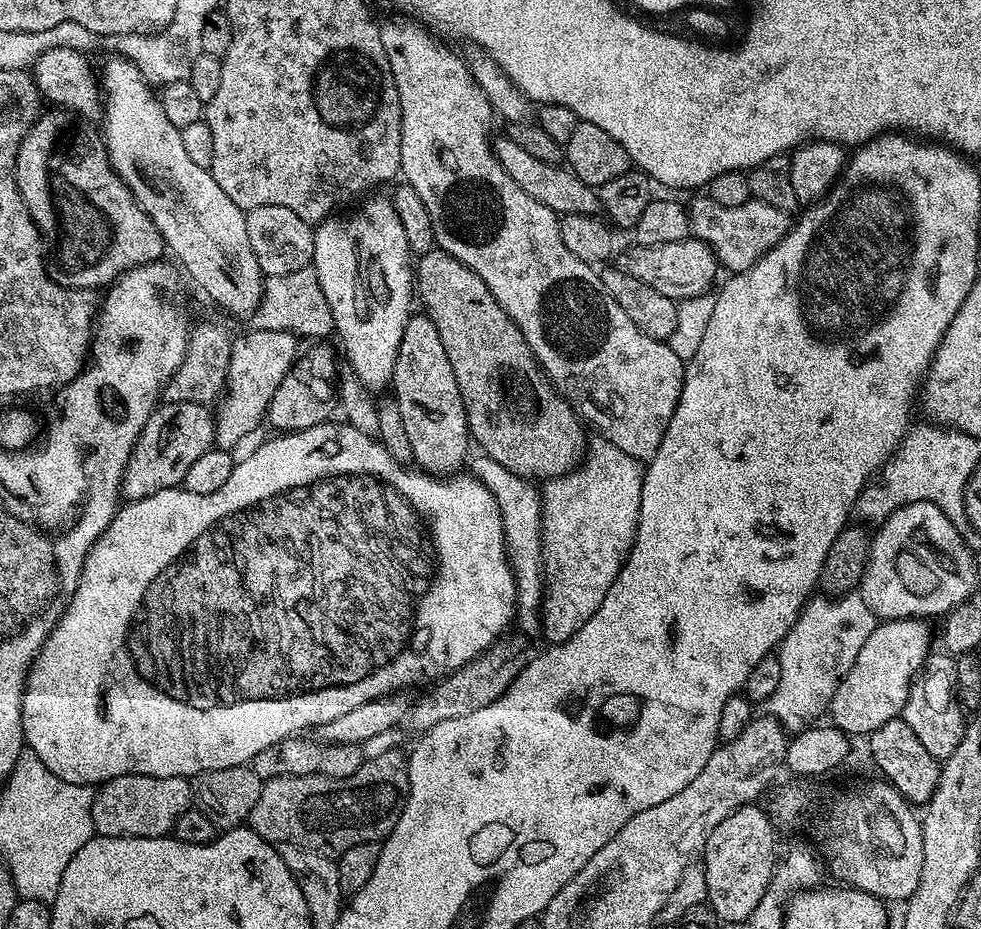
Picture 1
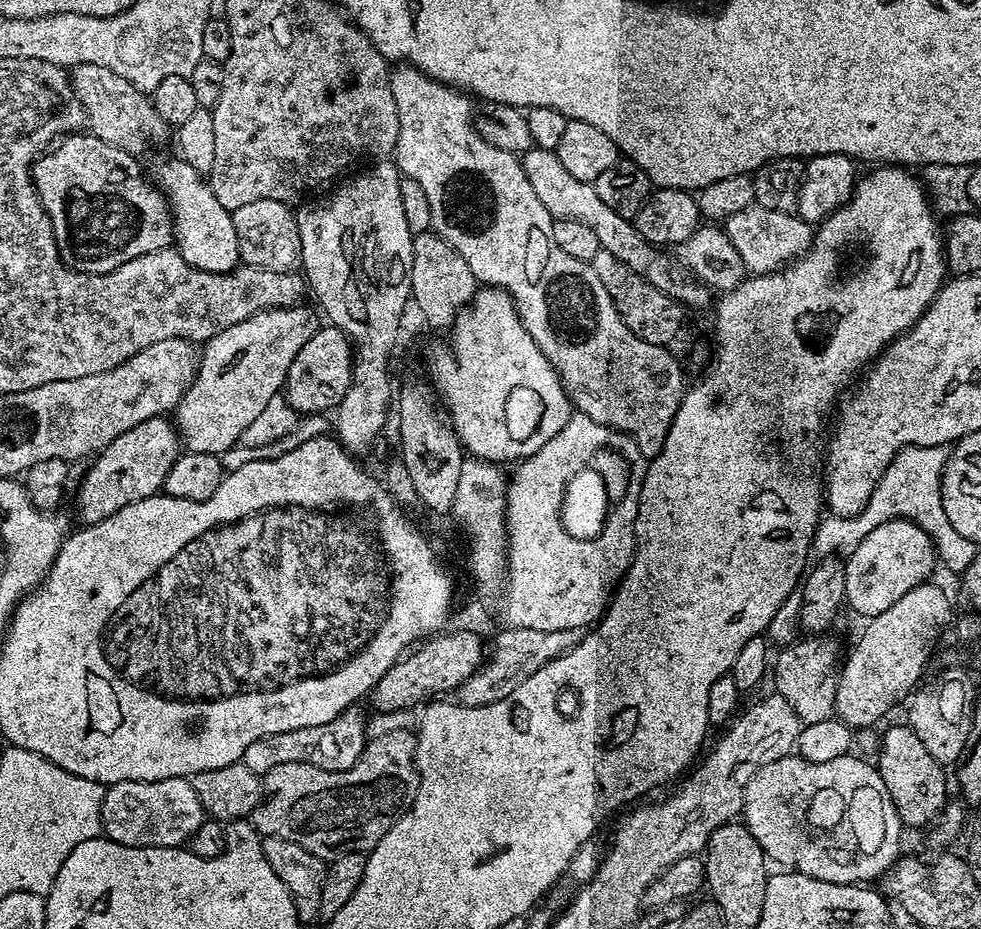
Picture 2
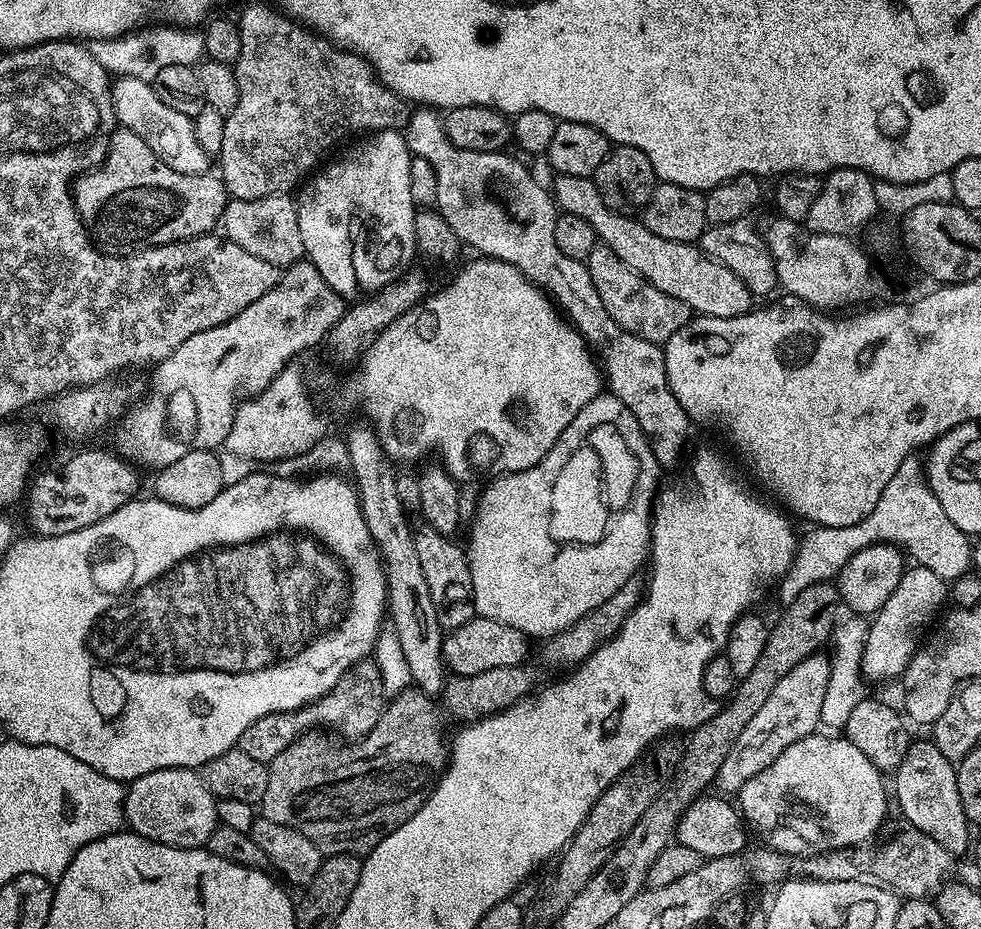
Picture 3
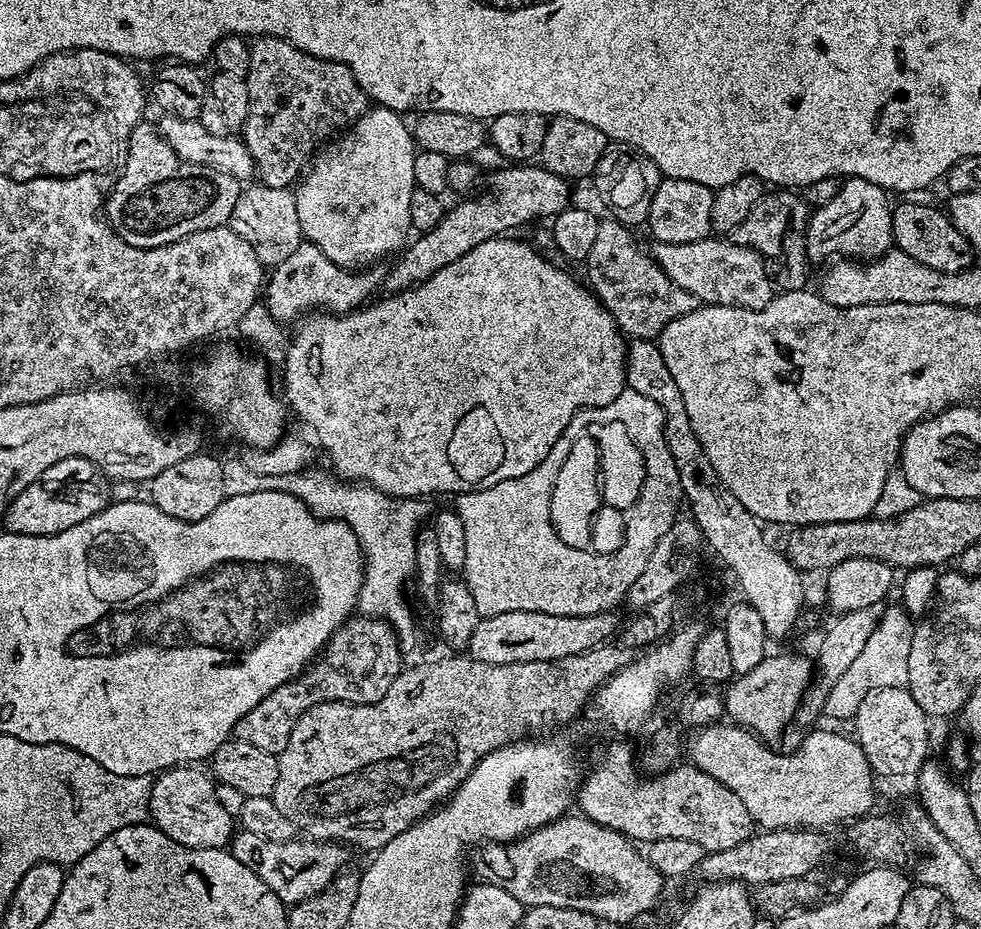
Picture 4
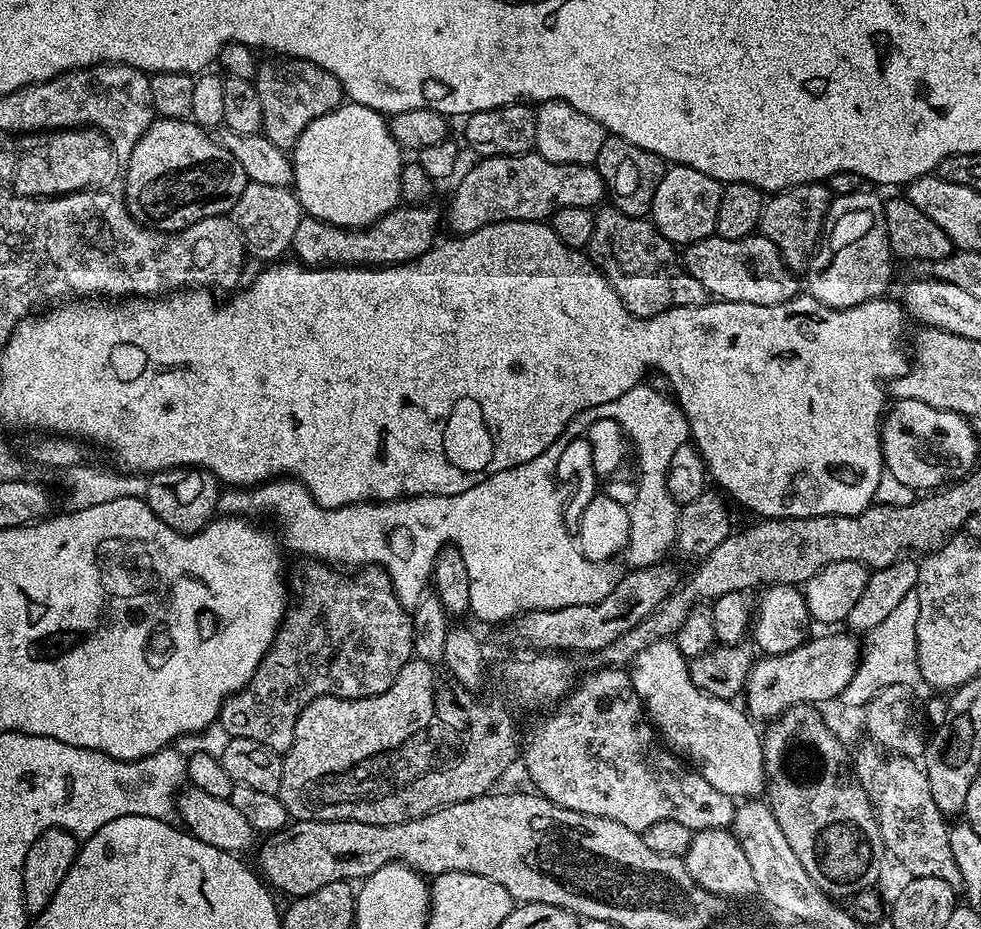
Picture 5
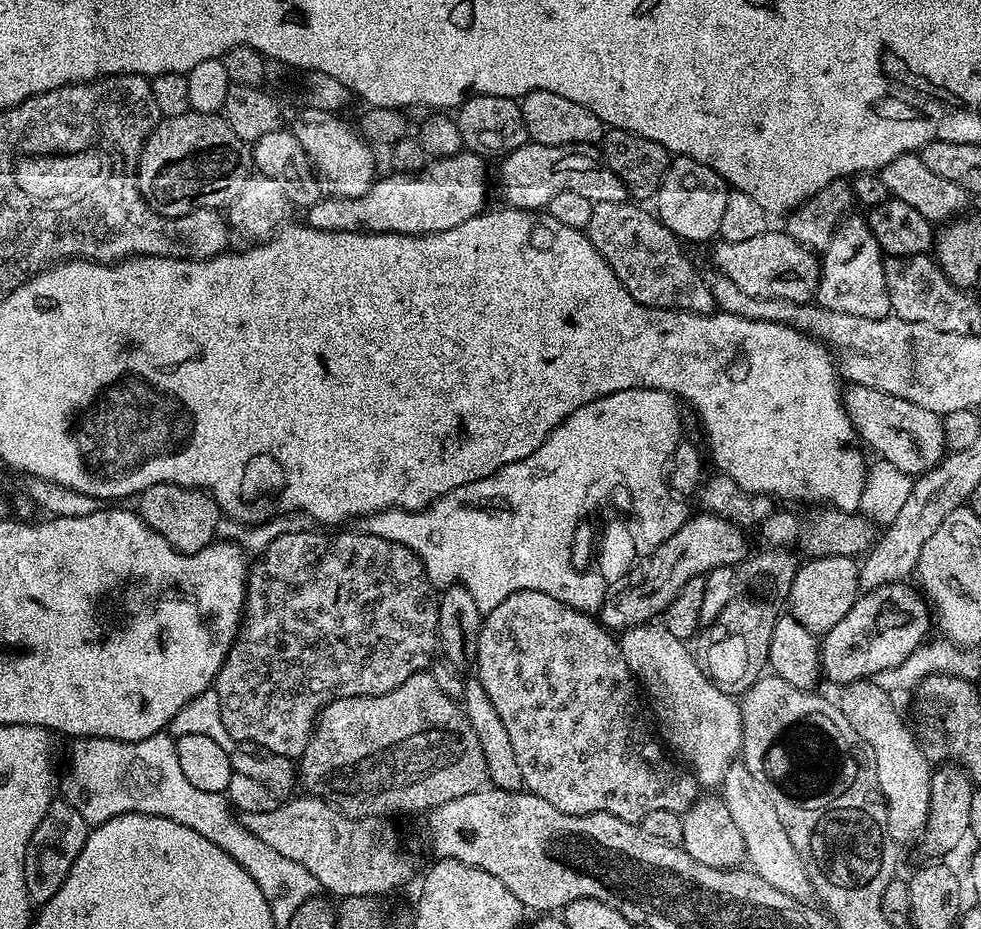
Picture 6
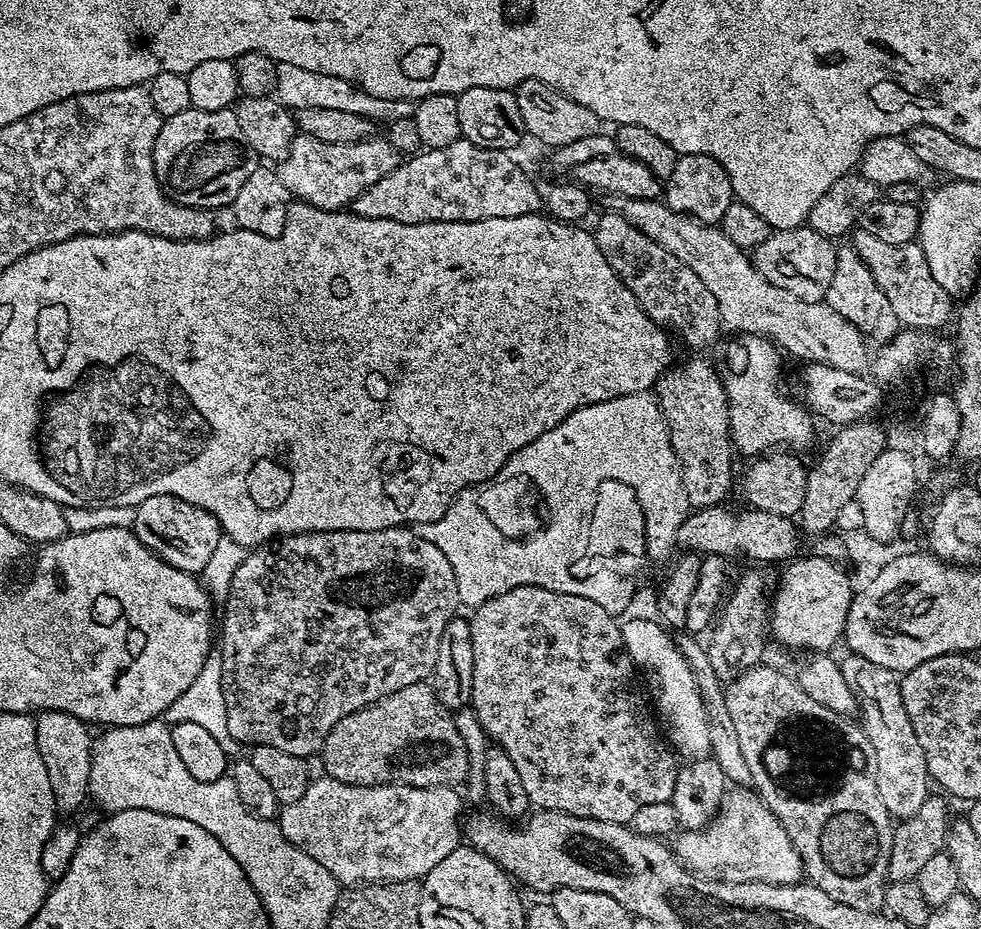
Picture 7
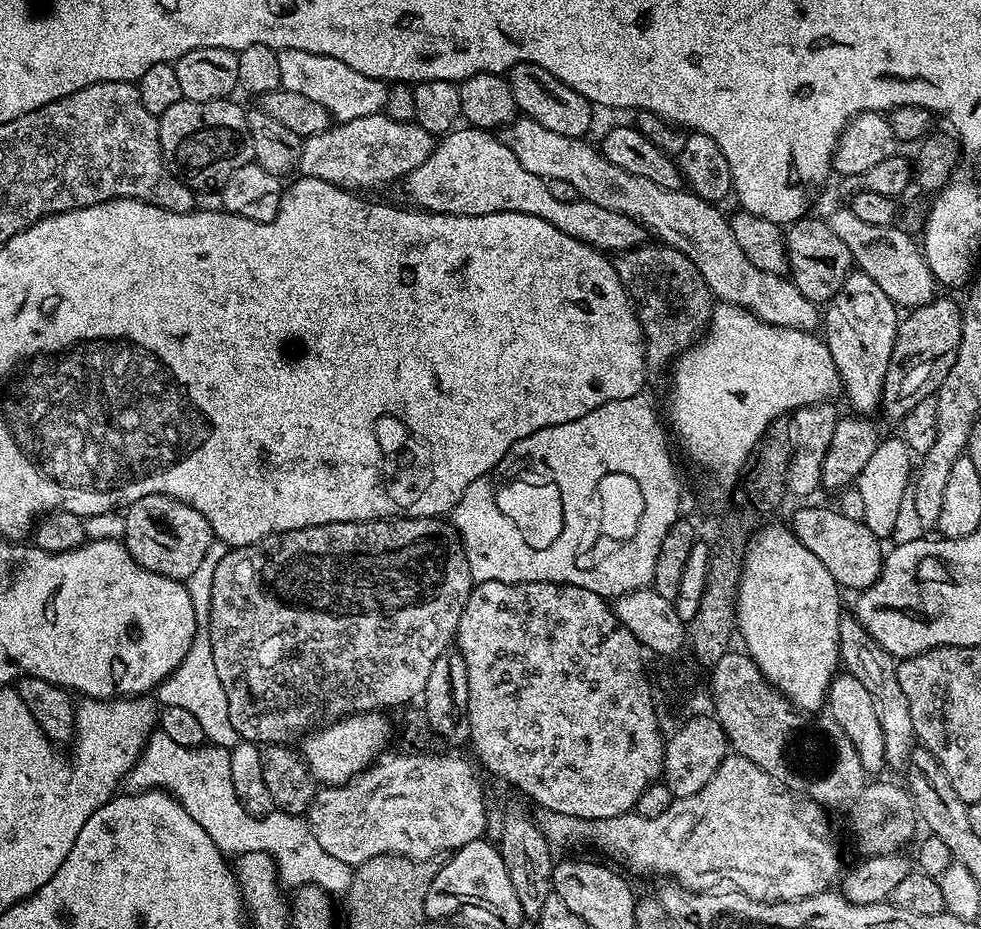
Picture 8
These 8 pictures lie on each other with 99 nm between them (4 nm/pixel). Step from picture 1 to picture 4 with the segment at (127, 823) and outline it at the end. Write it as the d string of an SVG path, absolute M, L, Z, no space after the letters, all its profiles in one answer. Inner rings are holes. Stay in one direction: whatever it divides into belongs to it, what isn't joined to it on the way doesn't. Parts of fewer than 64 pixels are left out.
M188 766L169 768L153 779L148 795L151 823L162 830L166 838L187 848L224 848L234 833L234 816L227 813L213 796L214 784L209 773L191 772L190 769Z

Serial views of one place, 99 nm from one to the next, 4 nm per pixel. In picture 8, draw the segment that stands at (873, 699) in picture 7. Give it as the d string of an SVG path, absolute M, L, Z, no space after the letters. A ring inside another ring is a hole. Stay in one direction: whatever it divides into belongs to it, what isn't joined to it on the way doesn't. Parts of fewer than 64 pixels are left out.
M852 614L841 615L838 622L838 646L843 671L858 678L858 682L870 690L870 698L874 698L874 710L878 710L878 722L882 722L882 738L886 738L885 765L889 769L903 769L911 761L916 735L910 722L910 705L906 703L906 694L902 694L902 686L898 686L897 657L878 646L878 642L874 642L874 638Z

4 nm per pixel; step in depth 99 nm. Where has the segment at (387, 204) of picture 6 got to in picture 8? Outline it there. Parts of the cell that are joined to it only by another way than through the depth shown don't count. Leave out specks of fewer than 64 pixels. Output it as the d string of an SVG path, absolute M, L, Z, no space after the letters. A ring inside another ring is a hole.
M460 126L447 133L436 149L406 177L408 196L417 209L425 212L445 212L447 216L481 216L499 212L517 212L542 218L554 230L578 238L605 254L619 254L627 248L638 248L646 240L646 229L626 214L594 206L594 202L577 199L561 202L550 194L543 176L530 174L518 158L500 141L499 135L483 128Z

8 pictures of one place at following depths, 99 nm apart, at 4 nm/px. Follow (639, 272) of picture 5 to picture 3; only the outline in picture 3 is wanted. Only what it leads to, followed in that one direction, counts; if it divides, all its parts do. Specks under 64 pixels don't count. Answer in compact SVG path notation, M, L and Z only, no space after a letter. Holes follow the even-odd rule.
M602 243L588 255L586 261L590 282L594 290L598 290L598 298L602 298L602 306L606 306L606 314L622 330L634 334L651 344L663 345L682 326L686 326L693 319L694 313L678 298L670 298L670 294L654 286L646 278L642 278L614 250L610 250Z

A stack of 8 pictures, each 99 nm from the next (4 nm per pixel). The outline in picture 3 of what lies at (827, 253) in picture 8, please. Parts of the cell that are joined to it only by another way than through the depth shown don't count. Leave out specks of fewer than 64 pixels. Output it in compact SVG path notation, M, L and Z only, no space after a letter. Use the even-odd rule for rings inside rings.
M557 175L555 179L556 181L550 184L550 191L557 209L560 212L578 214L578 218L586 218L586 222L594 226L594 234L599 243L614 250L614 254L618 254L622 262L626 262L642 278L670 294L670 298L686 302L686 306L691 308L693 313L702 316L730 318L753 311L754 297L752 291L742 282L742 278L738 278L734 270L722 266L700 251L695 243L658 238L658 234L651 232L643 219L632 214L613 212L605 206L595 179L562 175Z

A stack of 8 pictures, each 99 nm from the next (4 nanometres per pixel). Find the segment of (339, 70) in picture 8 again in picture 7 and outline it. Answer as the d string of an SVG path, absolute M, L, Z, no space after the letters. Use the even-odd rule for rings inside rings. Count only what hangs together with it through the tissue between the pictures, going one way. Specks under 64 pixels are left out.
M277 64L274 96L289 110L322 106L326 110L347 110L350 114L362 114L373 122L391 121L397 112L402 118L413 118L416 115L416 105L411 100L402 100L397 104L394 100L374 98L374 94L366 94L366 90L356 84L346 82L346 78L334 78L334 74L318 74L314 70L304 70L302 66L293 64Z

